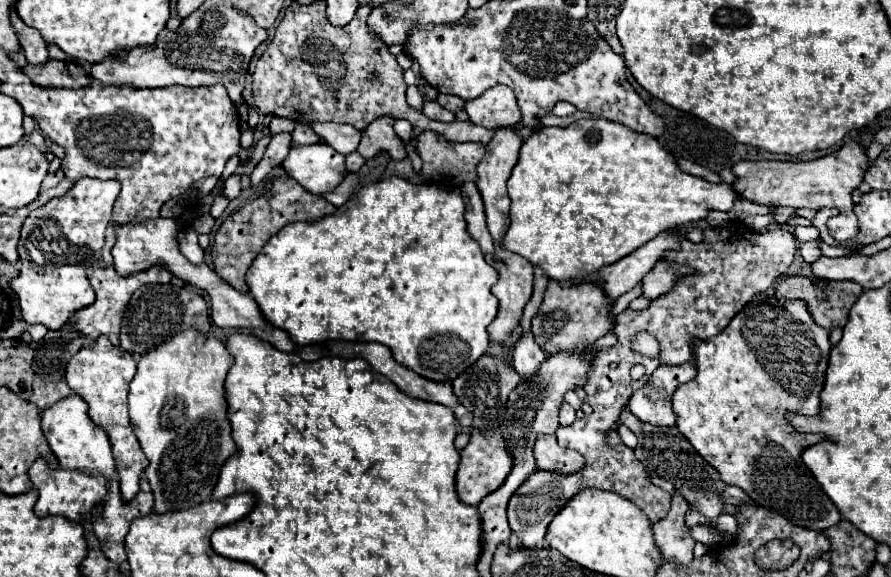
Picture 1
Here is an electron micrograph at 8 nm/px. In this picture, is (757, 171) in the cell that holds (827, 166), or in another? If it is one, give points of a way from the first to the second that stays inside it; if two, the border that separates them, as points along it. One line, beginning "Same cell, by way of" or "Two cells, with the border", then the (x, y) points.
Same cell, by way of (792, 171)

